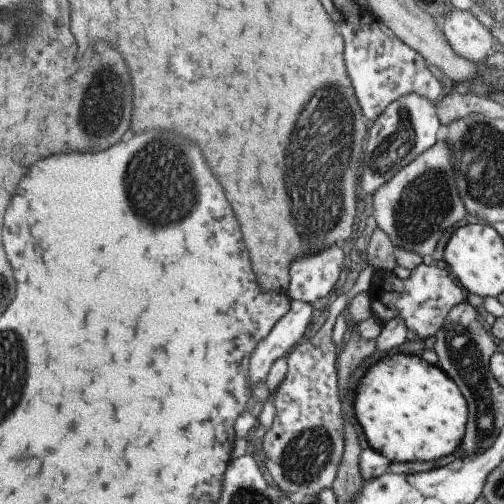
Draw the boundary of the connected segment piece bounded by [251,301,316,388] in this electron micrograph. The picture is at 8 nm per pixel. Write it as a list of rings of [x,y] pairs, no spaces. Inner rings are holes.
[[[293,301],[292,310],[276,325],[270,336],[258,345],[251,362],[253,388],[258,382],[268,380],[277,360],[295,350],[306,328],[314,320],[313,306],[316,305]]]

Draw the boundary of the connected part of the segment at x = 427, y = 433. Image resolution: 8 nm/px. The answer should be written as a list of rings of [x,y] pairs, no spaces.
[[[403,353],[391,356],[386,355],[369,368],[366,374],[359,380],[353,404],[356,420],[358,420],[358,424],[360,424],[364,434],[366,435],[369,447],[382,454],[382,456],[385,456],[390,463],[438,461],[454,457],[463,441],[469,413],[467,400],[464,398],[463,392],[439,366],[428,363],[426,360],[422,359],[421,356]]]

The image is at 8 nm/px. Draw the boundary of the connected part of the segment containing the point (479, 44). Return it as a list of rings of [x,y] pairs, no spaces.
[[[450,10],[441,31],[458,56],[479,65],[497,47],[493,34],[468,11]]]

